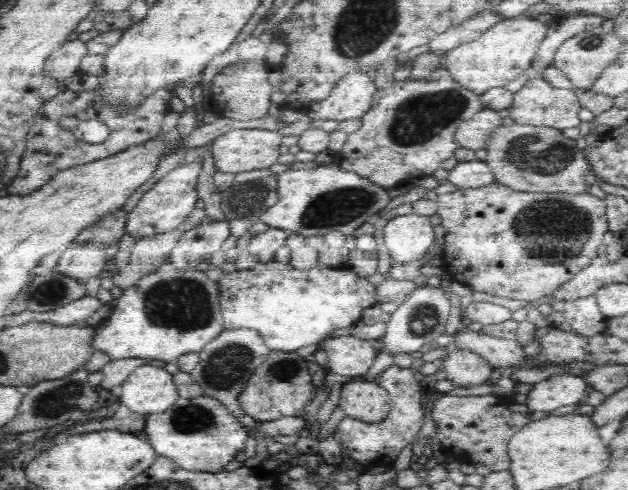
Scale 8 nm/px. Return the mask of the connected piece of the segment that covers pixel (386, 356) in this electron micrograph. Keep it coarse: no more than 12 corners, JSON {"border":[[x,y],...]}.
{"border":[[416,287],[376,342],[373,381],[398,353],[425,351],[445,334],[450,301]]}

